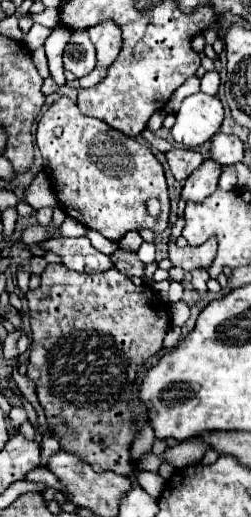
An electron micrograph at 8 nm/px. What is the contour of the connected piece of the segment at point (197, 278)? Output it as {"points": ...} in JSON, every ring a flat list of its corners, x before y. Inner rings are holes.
{"points":[[193,270,193,272,191,272,191,286,193,286,199,294,205,294,205,292,207,292,207,280,209,280,207,270]]}

